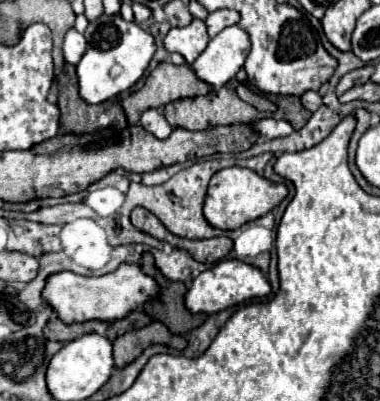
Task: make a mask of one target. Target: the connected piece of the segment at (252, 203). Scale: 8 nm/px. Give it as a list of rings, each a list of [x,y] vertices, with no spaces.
[[[227,167],[227,169],[217,171],[211,177],[203,213],[205,213],[205,219],[209,221],[209,225],[213,225],[217,229],[239,229],[245,223],[269,213],[285,197],[287,197],[287,187],[283,183],[273,183],[273,181],[265,179],[263,175],[259,175],[251,169],[245,169],[245,167]]]

